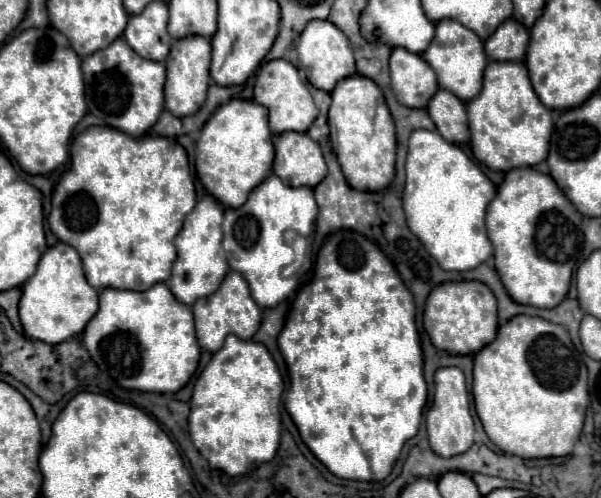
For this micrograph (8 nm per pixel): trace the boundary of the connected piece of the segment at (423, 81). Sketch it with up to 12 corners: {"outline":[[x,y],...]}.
{"outline":[[393,48],[395,98],[425,108],[437,92],[433,68],[419,54]]}

